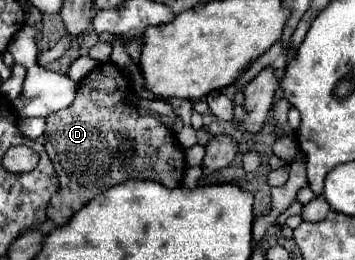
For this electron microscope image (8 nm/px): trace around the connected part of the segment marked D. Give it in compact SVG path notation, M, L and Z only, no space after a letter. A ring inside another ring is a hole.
M100 63L80 81L72 105L46 117L44 149L60 179L60 187L52 195L46 213L56 225L64 225L90 199L122 181L150 179L170 189L182 183L186 169L184 147L178 141L174 147L174 135L158 123L156 115L138 115L138 111L126 103L126 83L128 79L118 65ZM124 137L134 141L136 155L130 161L124 161L118 151L120 139Z

